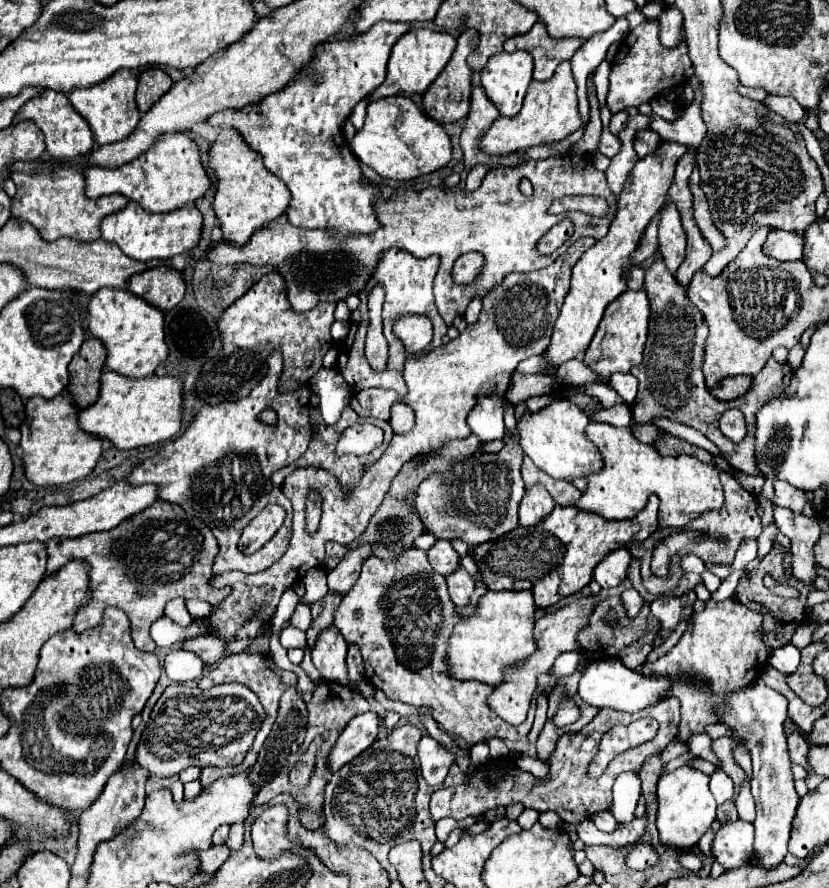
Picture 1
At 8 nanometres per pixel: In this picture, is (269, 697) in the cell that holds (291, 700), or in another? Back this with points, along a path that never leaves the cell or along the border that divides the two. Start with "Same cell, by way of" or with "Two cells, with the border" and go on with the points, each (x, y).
Two cells, with the border (247, 772), (255, 765), (259, 752), (267, 736), (270, 734), (272, 725), (275, 723), (281, 696), (288, 687), (295, 686)

